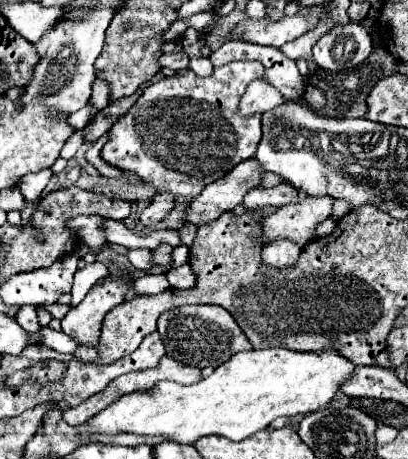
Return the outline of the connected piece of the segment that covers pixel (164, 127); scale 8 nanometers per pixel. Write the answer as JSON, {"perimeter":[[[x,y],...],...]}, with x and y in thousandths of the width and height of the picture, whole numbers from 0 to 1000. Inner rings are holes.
{"perimeter":[[[571,133],[561,142],[527,146],[512,168],[488,168],[458,146],[434,155],[424,168],[400,168],[395,176],[370,181],[355,190],[336,224],[262,285],[267,307],[248,325],[252,351],[306,377],[336,381],[350,399],[385,407],[385,420],[414,416],[444,438],[478,434],[502,403],[542,390],[581,355],[625,338],[630,312],[640,307],[640,251],[596,255],[581,233],[605,185],[640,168],[645,155],[650,150],[630,133]]]}

